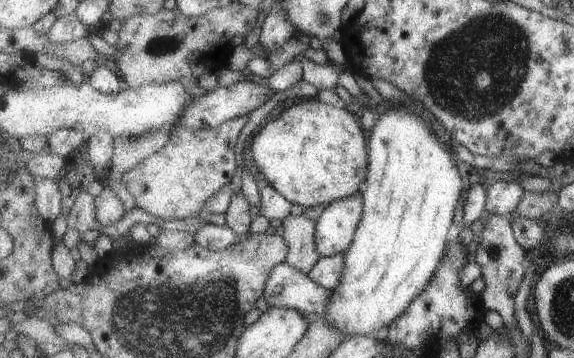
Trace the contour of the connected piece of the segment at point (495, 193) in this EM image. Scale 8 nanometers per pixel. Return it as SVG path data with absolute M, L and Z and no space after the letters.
M498 180L490 184L486 207L487 214L513 215L525 192L526 189L517 180Z

